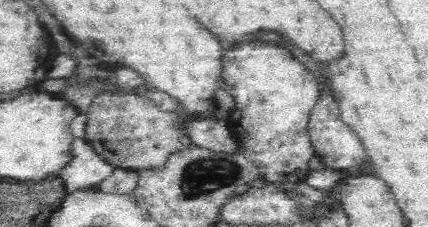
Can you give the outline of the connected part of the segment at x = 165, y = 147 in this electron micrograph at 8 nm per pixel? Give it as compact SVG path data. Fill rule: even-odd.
M135 91L129 95L106 92L100 94L92 101L87 116L87 131L85 139L91 143L91 146L109 165L115 168L137 171L143 169L154 169L165 165L167 159L171 158L173 153L179 153L187 147L194 145L190 134L184 129L181 119L177 112L162 110L153 104L149 99Z

